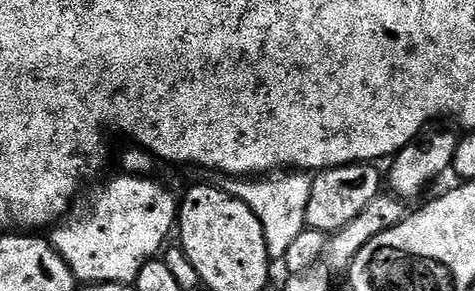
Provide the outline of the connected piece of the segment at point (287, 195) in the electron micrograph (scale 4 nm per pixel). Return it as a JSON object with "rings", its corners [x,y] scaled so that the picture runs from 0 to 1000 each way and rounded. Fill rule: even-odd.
{"rings":[[[573,591],[560,605],[478,605],[467,615],[465,649],[507,687],[549,756],[549,797],[558,804],[558,838],[573,893],[596,893],[604,883],[604,859],[646,787],[642,715],[651,715],[651,646],[657,601],[646,591]]]}

